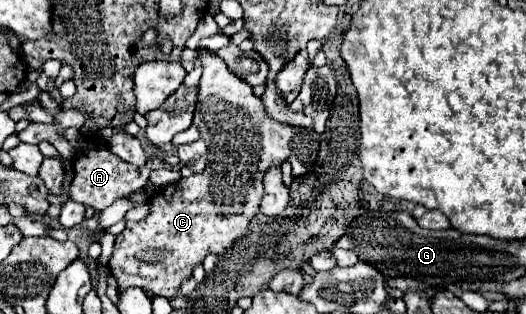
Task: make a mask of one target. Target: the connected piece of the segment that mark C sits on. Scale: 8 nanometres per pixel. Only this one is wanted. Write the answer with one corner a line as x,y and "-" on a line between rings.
200,52
200,62
204,66
204,80
200,80
198,84
200,94
194,112
194,126
202,132
202,140
206,142
206,146
216,146
216,150
210,152
208,166
202,174
194,174
190,178
168,184
166,188
160,188
160,192
150,198
152,214
140,222
126,222
124,232
116,236
110,270
120,290
138,286
154,296
172,298
180,290
180,282
192,276
192,268
196,264
200,264
208,254
224,252
234,240
244,234
248,222
254,218
254,214
258,214
258,202
262,198
262,178
272,166
290,162
292,176
304,178
312,172
312,166
316,164
316,156
320,150
320,134
316,134
312,128
290,126
268,118
262,100
252,94
252,88
240,78
236,78
228,70
228,66
212,52

